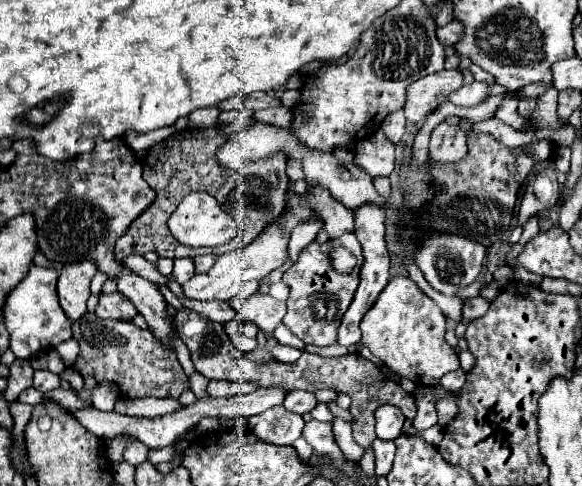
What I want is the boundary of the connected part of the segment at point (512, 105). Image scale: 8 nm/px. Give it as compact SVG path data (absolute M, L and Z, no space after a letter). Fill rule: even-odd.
M519 91L507 93L506 99L494 113L493 117L504 121L516 130L520 130L520 126L522 125L527 125L527 128L529 128L529 125L531 125L531 120L525 119L517 113L518 103Z

